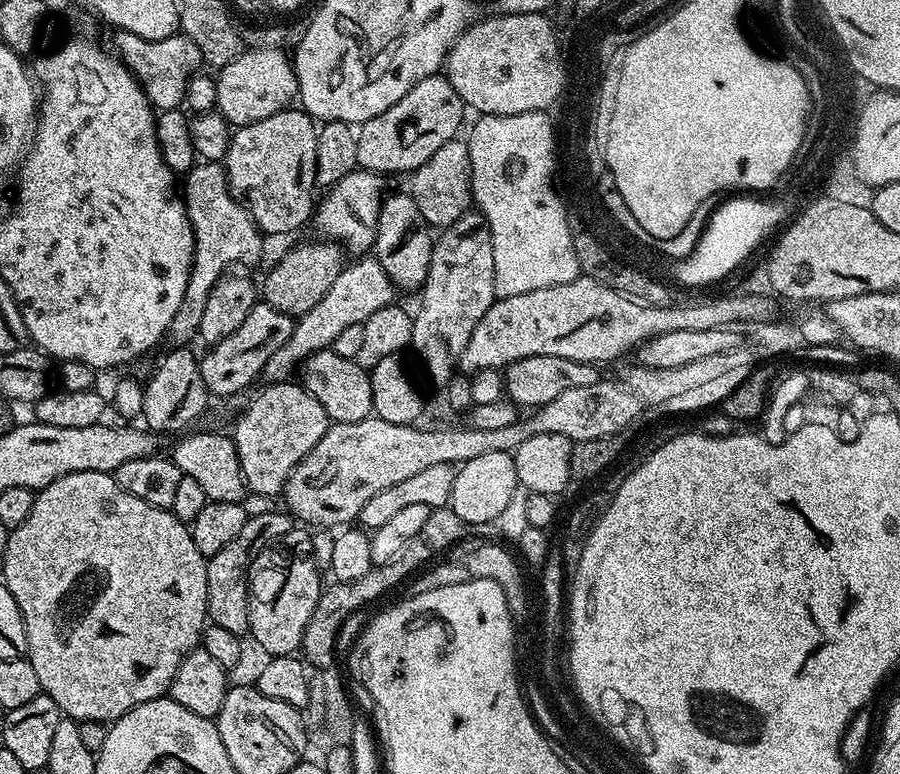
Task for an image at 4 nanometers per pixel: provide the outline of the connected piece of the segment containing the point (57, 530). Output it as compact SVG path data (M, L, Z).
M113 473L66 474L39 489L34 495L34 506L30 506L30 514L26 514L26 522L22 522L8 533L6 554L2 557L2 564L2 583L8 587L10 594L14 594L14 602L18 602L18 610L22 610L26 622L26 659L32 663L38 674L41 693L54 698L54 702L67 719L77 722L111 722L142 702L161 699L171 689L178 666L182 666L188 653L194 651L201 643L208 620L206 557L198 554L198 546L194 546L189 525L183 524L169 509L150 506L150 502L142 502L142 498L126 494L126 490L118 486Z

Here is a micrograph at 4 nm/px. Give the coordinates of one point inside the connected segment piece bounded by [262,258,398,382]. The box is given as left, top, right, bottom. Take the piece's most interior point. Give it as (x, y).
(362, 287)

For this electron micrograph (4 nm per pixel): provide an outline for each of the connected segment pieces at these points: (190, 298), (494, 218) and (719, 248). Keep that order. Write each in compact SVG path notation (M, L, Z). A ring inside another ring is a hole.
M203 161L193 165L182 184L182 198L188 217L191 220L192 233L195 236L195 253L192 256L190 278L182 303L171 320L169 341L175 347L185 347L197 337L200 331L203 311L217 281L229 269L231 263L248 264L257 260L262 252L263 233L253 222L253 218L235 196L231 193L227 181L227 173L221 163Z
M547 111L523 112L522 114L510 114L509 116L480 116L477 124L473 126L472 133L466 136L468 149L470 150L470 166L472 167L472 198L475 207L486 218L490 226L490 234L494 242L494 282L496 283L497 297L517 296L526 294L530 290L542 290L546 286L558 286L581 275L580 263L574 250L571 227L568 225L568 210L565 201L554 190L549 189L550 154L552 153L551 129L553 117Z
M729 198L712 213L708 223L699 235L700 252L693 249L692 253L680 262L679 275L681 285L700 288L703 284L712 284L723 276L739 269L737 263L744 253L750 256L756 247L777 231L776 223L782 218L777 205L764 198ZM776 228L776 229L775 229ZM773 231L773 232L772 232ZM772 232L772 233L771 233Z

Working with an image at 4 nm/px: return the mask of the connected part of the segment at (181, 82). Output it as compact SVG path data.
M117 31L111 47L132 72L132 76L140 84L141 90L153 106L153 109L165 112L171 108L180 108L184 104L186 86L190 77L197 75L201 67L198 46L188 36L177 34L161 40L143 40L138 34Z

